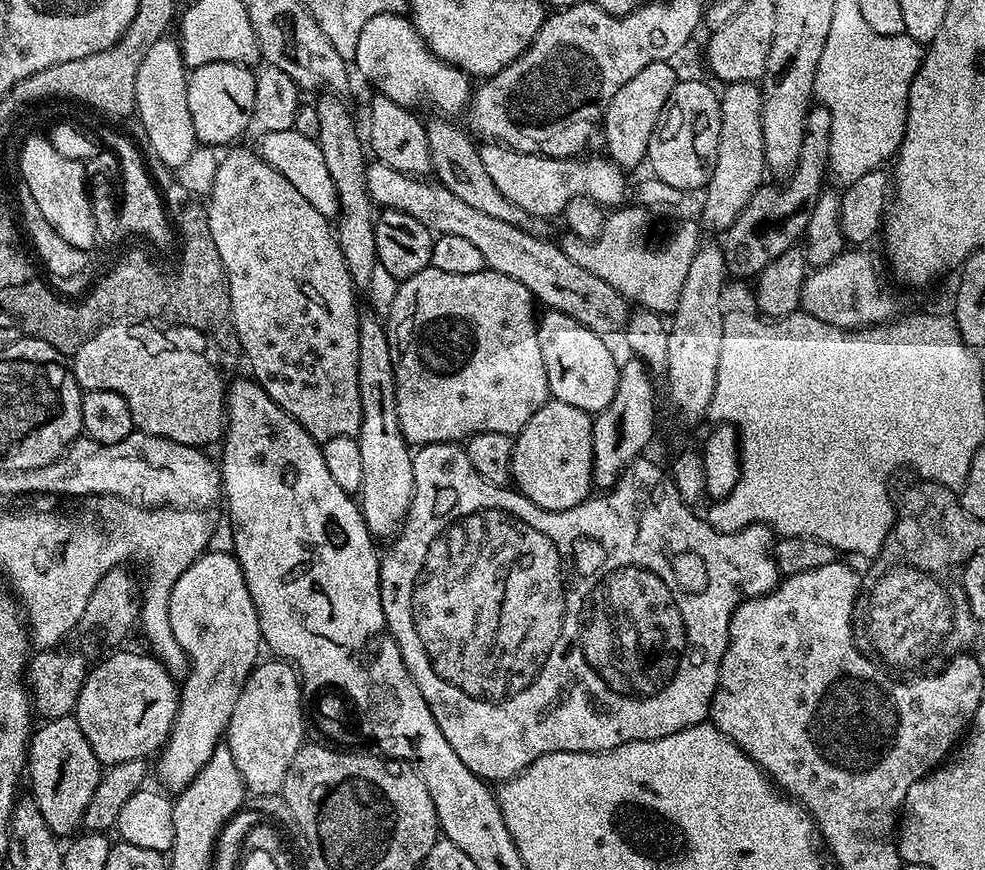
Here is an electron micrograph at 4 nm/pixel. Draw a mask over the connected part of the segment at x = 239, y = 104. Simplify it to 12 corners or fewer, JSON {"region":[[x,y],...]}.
{"region":[[230,62],[191,69],[197,141],[231,145],[253,127],[256,72]]}

